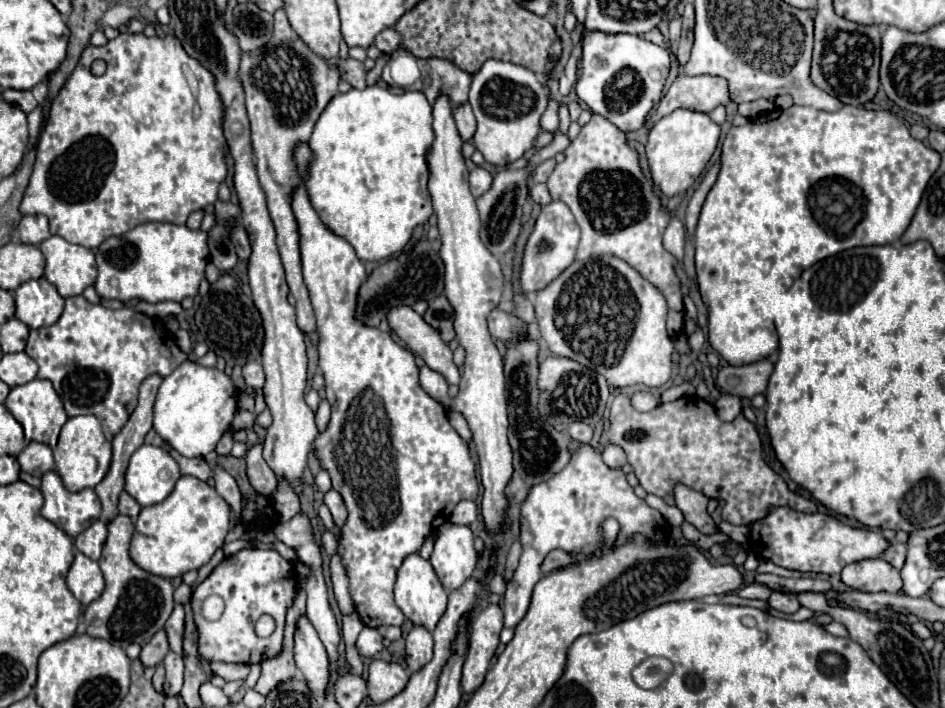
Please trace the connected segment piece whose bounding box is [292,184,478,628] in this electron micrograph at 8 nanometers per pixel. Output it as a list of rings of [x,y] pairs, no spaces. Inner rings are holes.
[[[304,184],[296,190],[296,196],[292,196],[292,210],[300,224],[302,272],[320,332],[318,366],[326,378],[326,400],[332,404],[328,430],[314,440],[314,452],[322,460],[322,468],[330,472],[332,488],[342,494],[348,508],[348,520],[340,536],[340,554],[350,578],[350,596],[364,626],[402,626],[404,614],[392,594],[396,568],[400,568],[400,560],[404,560],[408,552],[420,550],[424,538],[450,518],[460,500],[476,500],[476,464],[470,456],[468,442],[450,426],[444,406],[420,388],[414,354],[398,346],[388,332],[356,320],[358,288],[366,280],[364,264],[344,238],[328,232],[328,228],[320,224],[320,218],[312,212],[312,204],[308,204]]]

